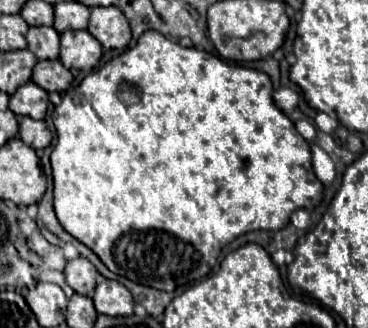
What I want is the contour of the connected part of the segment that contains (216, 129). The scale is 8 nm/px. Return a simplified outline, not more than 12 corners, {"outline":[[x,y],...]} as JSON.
{"outline":[[158,31],[64,93],[60,225],[158,291],[322,199],[270,77]]}

